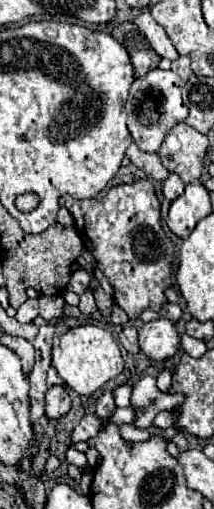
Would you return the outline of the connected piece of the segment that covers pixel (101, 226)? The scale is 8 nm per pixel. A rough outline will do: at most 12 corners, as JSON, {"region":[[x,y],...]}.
{"region":[[151,180],[59,204],[131,320],[159,312],[175,246]]}

